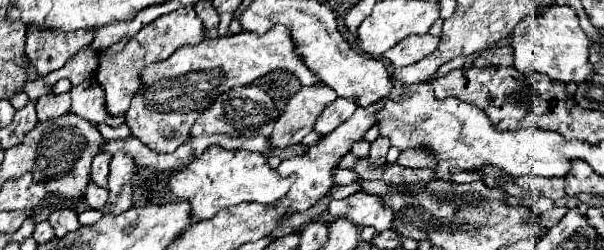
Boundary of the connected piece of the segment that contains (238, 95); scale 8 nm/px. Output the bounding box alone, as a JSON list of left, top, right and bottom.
[191,86,279,138]

